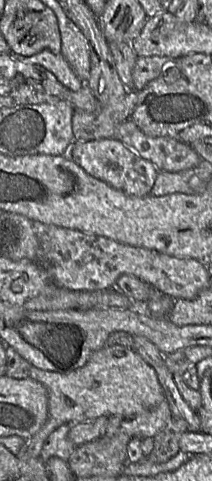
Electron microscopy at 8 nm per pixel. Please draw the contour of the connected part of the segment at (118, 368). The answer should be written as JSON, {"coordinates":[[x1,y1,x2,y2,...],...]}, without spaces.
{"coordinates":[[105,345,94,352,83,367,70,373,41,370,32,366,28,377,46,387,49,398,49,416,45,425,37,433,29,439,25,439,24,445,16,455,19,460,39,457,49,435,62,425,72,425,101,416,134,416,155,408,165,399,163,388,159,383,155,370,133,348,121,345]]}

